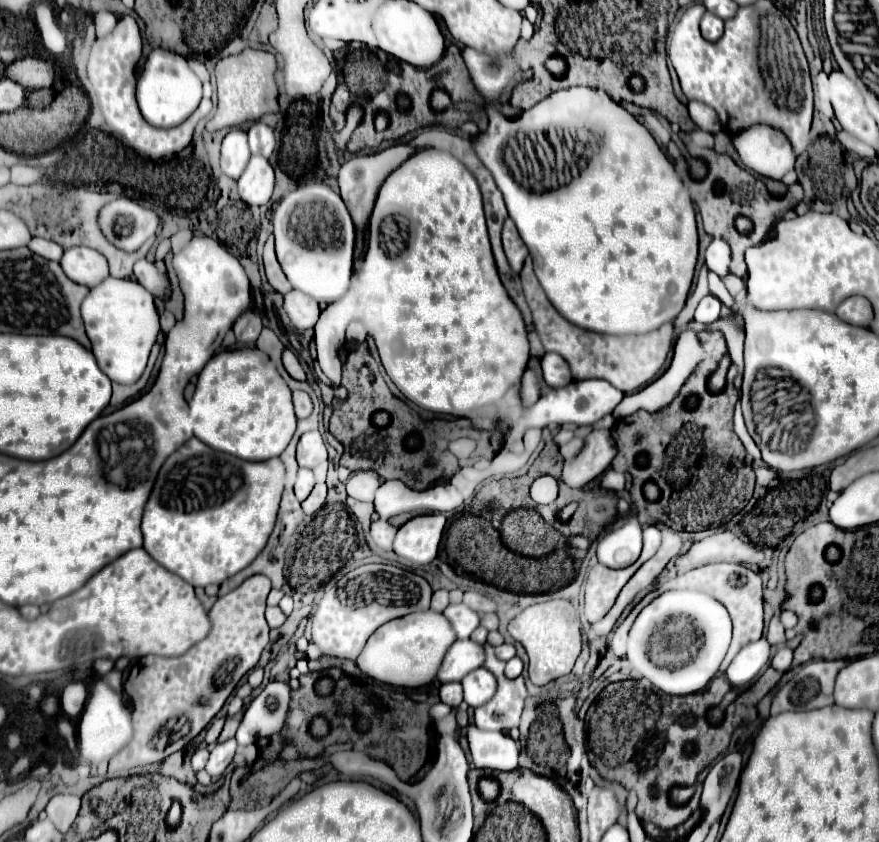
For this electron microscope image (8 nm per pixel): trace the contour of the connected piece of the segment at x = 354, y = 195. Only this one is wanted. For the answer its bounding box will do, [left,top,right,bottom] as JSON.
[337,144,415,226]

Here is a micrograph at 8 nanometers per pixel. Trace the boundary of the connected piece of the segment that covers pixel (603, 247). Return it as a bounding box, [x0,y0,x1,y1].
[475,86,699,336]

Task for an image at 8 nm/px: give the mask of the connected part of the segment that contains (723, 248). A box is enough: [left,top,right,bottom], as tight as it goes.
[705,240,729,276]

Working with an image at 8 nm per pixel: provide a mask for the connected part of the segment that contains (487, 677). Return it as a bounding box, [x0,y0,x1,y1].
[461,668,497,708]

